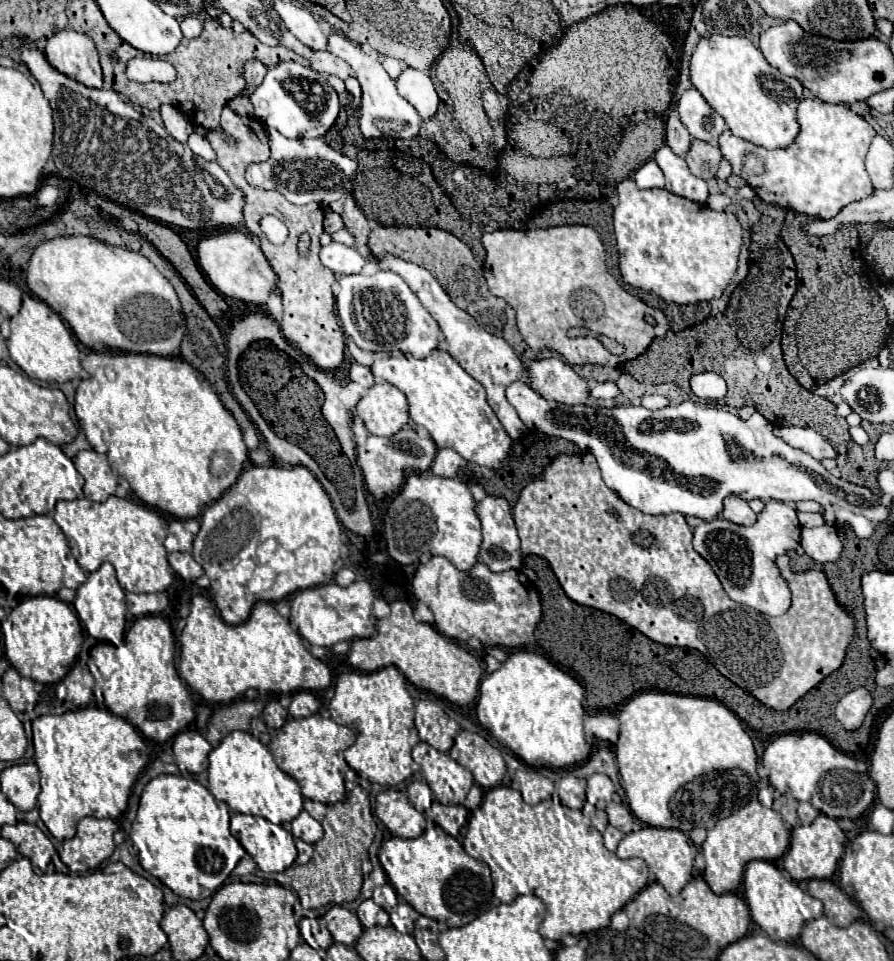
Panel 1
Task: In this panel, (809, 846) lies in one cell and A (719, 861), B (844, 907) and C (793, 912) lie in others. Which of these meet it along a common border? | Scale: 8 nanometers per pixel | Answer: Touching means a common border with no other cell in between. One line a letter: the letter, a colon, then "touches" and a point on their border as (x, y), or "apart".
A: touches (789, 845)
B: touches (819, 878)
C: touches (789, 876)

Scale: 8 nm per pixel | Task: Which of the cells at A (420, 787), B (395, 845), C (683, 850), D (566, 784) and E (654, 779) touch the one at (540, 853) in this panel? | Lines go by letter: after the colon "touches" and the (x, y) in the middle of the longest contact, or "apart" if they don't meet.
A: apart
B: touches (484, 863)
C: touches (628, 858)
D: touches (568, 806)
E: apart

